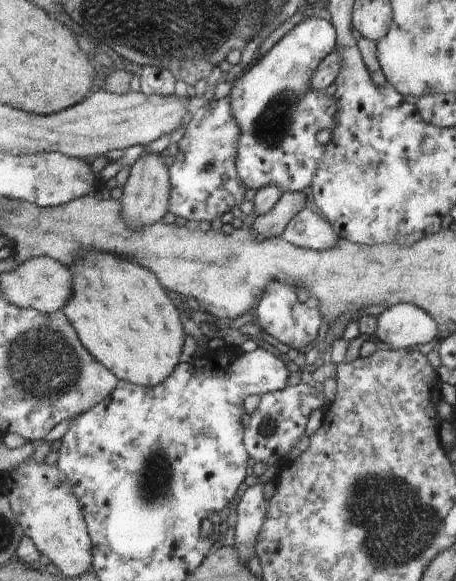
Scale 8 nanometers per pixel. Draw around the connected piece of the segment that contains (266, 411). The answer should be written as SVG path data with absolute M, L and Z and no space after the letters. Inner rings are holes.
M306 383L287 385L282 391L261 395L259 407L250 414L245 425L244 444L249 456L255 458L256 462L265 464L267 469L278 466L277 462L297 446L299 438L305 434L311 412L326 404L324 400L325 395L320 386Z

